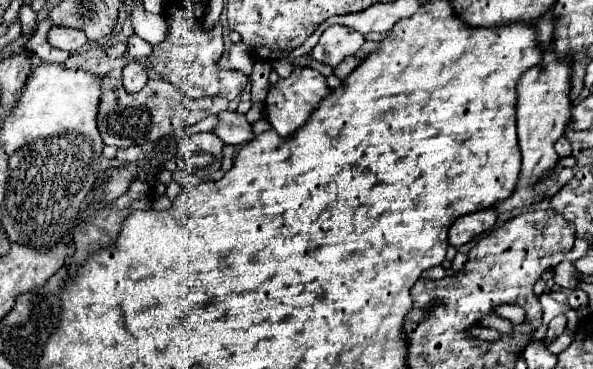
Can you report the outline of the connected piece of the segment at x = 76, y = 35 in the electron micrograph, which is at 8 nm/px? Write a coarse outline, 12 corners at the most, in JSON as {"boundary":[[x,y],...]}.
{"boundary":[[53,25],[49,43],[55,49],[77,51],[87,41],[81,29]]}

